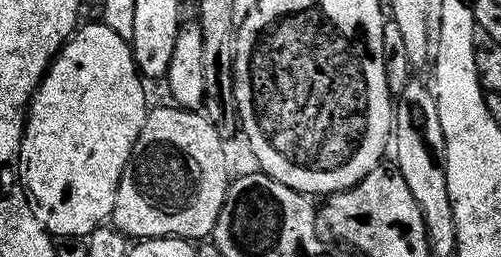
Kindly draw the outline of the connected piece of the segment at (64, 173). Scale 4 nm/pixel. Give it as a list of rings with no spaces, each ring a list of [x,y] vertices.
[[[104,22],[97,23],[87,28],[79,27],[50,65],[42,85],[30,101],[26,139],[22,141],[25,187],[37,207],[48,217],[49,227],[59,237],[62,235],[65,238],[89,237],[91,232],[103,227],[113,217],[114,208],[118,205],[118,187],[122,184],[122,175],[125,172],[127,175],[131,167],[148,115],[147,85],[138,71],[138,63],[134,61],[133,47],[120,38],[116,30]]]

